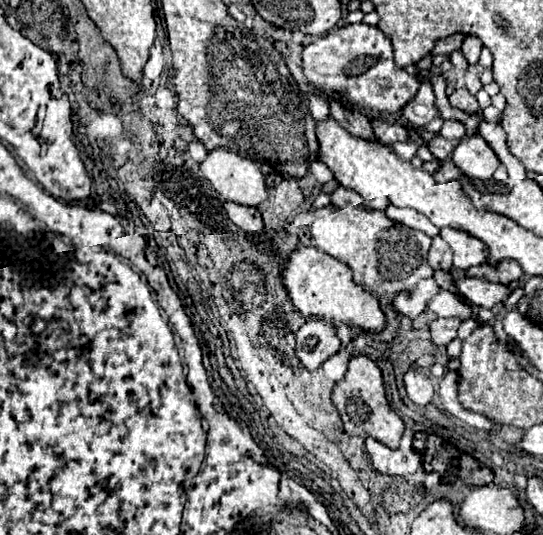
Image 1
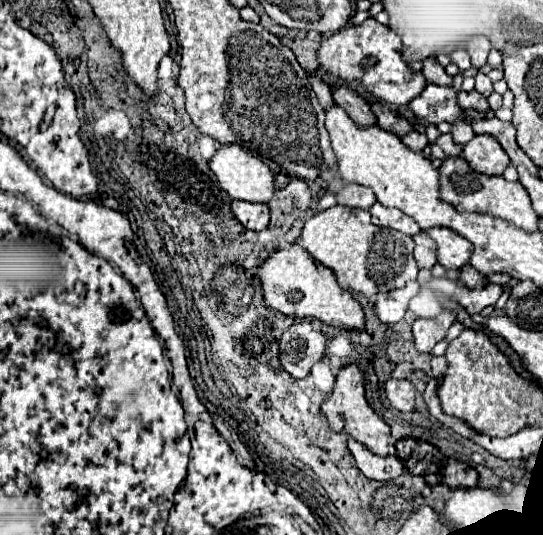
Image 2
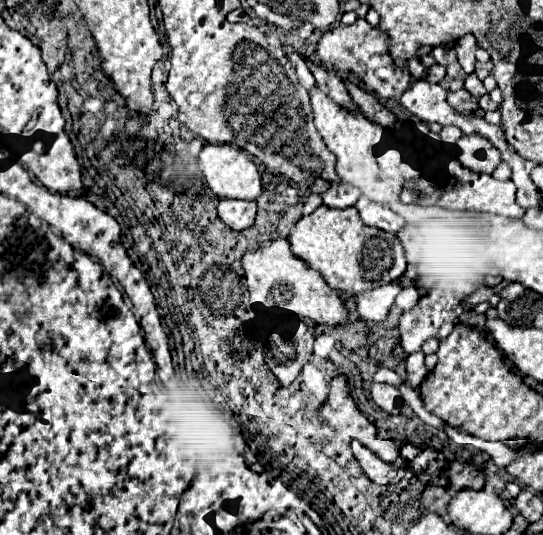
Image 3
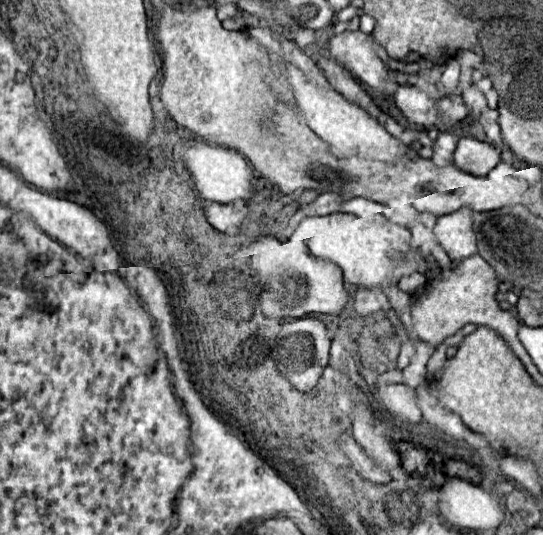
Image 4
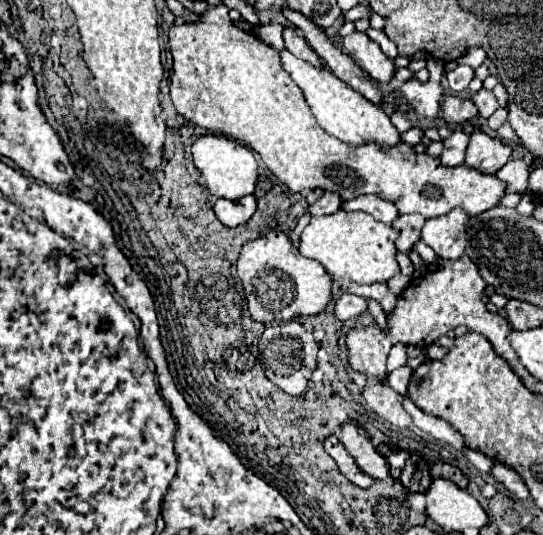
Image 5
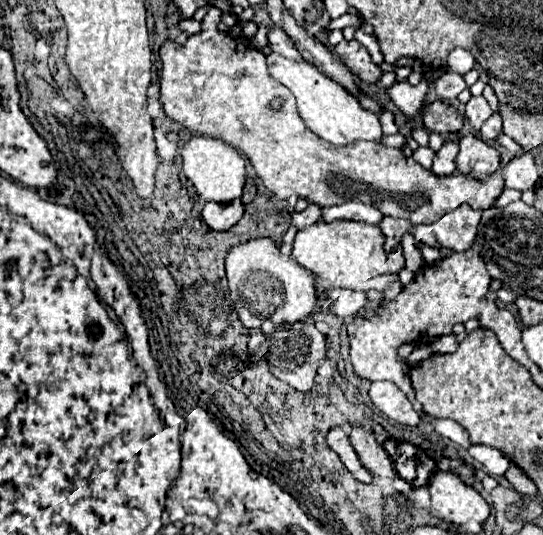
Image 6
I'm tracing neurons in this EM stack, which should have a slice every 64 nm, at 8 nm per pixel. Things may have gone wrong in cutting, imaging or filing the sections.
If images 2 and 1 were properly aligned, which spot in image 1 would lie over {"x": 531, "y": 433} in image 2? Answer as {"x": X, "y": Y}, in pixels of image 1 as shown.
{"x": 542, "y": 431}

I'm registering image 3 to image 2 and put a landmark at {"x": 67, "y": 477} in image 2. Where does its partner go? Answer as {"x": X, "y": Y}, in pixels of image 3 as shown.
{"x": 76, "y": 479}

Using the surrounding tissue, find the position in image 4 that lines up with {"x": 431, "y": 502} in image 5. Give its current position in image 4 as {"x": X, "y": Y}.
{"x": 442, "y": 499}

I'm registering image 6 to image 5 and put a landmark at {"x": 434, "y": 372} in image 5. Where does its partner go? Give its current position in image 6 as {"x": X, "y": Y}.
{"x": 442, "y": 366}

